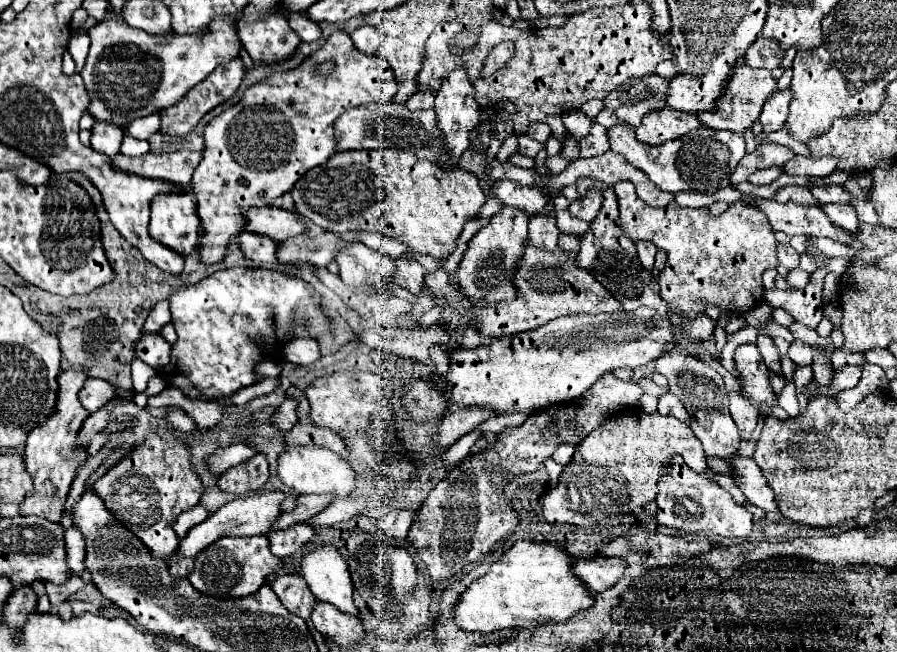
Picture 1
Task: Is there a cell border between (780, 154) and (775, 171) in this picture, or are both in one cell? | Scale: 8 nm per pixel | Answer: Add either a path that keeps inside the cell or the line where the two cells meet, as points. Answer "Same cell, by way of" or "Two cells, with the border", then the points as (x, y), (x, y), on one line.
Two cells, with the border (748, 181), (748, 178), (756, 170), (762, 168), (769, 168), (772, 166), (781, 166), (784, 168)

